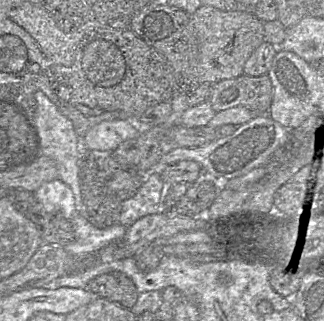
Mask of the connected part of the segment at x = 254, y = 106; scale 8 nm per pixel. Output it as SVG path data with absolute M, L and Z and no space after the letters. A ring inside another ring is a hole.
M241 74L210 86L208 101L219 112L231 107L244 106L254 115L268 114L272 102L272 83L267 74Z

